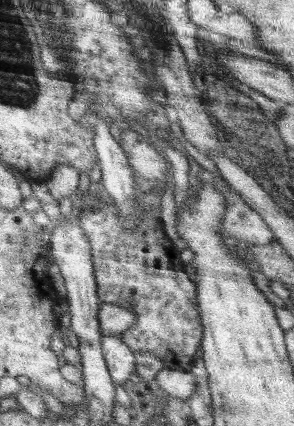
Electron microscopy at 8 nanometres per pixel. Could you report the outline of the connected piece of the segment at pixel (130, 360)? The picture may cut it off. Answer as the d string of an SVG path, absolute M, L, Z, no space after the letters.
M104 336L103 342L104 359L108 364L109 373L112 375L114 385L123 387L129 375L135 369L133 351L118 336Z

